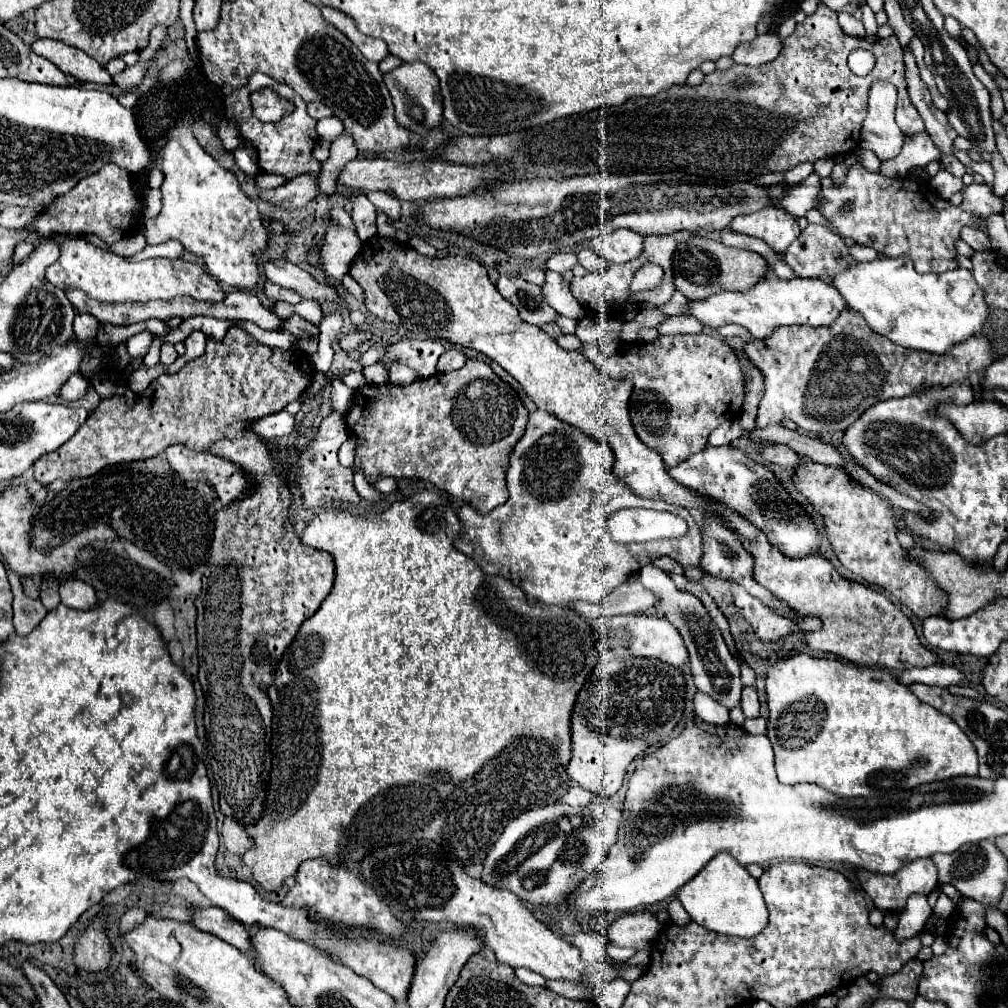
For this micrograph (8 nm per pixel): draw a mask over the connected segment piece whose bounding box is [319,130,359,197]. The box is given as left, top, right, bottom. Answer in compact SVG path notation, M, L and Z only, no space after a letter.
M346 130L331 143L330 156L321 164L319 175L319 188L322 195L328 197L335 192L336 177L340 169L359 155L354 144L351 135Z

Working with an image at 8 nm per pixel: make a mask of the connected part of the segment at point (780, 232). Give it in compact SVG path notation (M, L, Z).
M778 207L756 211L754 215L742 215L728 227L732 233L742 233L762 239L776 255L784 255L790 243L800 235L798 221Z

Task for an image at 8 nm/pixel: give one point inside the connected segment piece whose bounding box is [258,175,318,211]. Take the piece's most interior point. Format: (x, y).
(301, 190)

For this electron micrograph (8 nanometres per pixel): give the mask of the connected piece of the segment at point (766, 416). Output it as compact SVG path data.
M844 309L834 323L828 327L810 327L810 325L790 325L782 327L772 333L772 337L760 341L754 339L746 343L744 353L750 361L762 371L766 393L758 407L756 427L764 429L772 423L792 421L800 431L808 431L812 435L836 435L846 431L850 423L854 423L870 405L894 397L906 397L912 391L928 385L950 385L958 379L968 379L972 371L982 373L992 363L990 359L990 337L970 337L964 343L956 343L942 355L930 355L928 351L910 351L890 343L890 339L882 339L882 335L874 335L866 321L850 311Z

